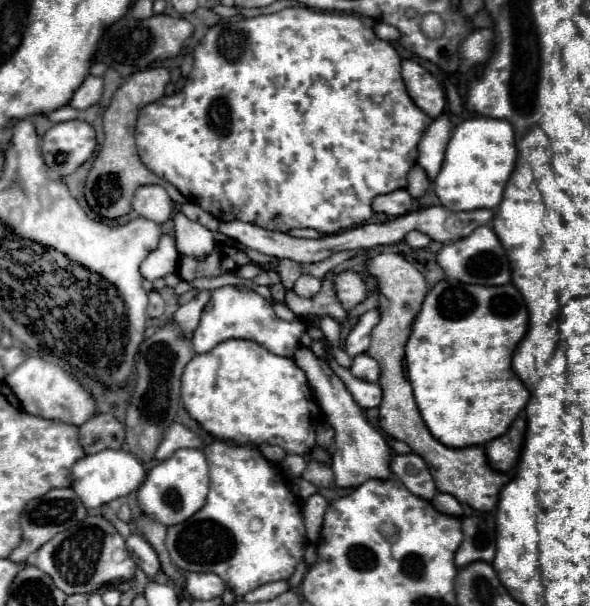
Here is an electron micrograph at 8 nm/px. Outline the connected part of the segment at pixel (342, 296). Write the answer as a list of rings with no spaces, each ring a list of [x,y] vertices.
[[[352,271],[340,273],[334,281],[334,289],[336,289],[338,299],[340,299],[340,303],[344,305],[346,311],[350,311],[352,307],[356,307],[358,303],[362,303],[366,299],[364,281],[360,279],[358,273],[352,273]]]

